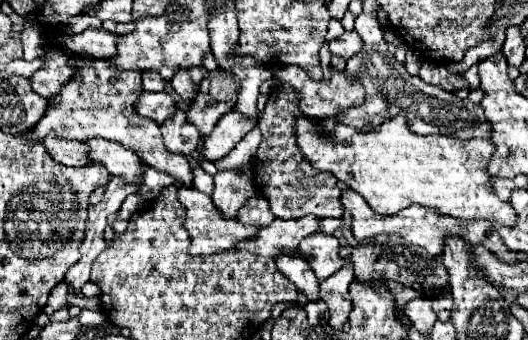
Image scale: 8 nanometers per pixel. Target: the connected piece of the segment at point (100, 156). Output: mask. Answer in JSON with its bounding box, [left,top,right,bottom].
[87,138,143,184]

